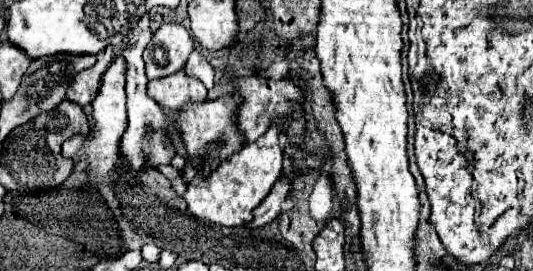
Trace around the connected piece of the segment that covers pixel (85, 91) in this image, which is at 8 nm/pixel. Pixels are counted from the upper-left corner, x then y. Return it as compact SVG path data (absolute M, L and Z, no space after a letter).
M107 45L95 57L97 57L97 63L91 69L85 69L85 71L77 73L73 83L69 85L69 91L67 91L67 99L79 103L81 107L85 107L87 103L91 103L95 99L101 75L107 71L107 67L113 61L113 47Z

